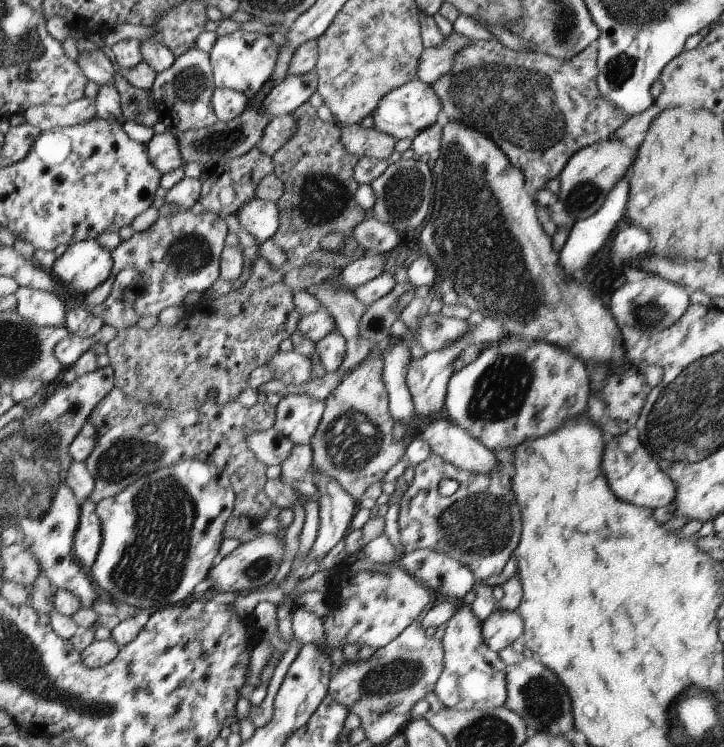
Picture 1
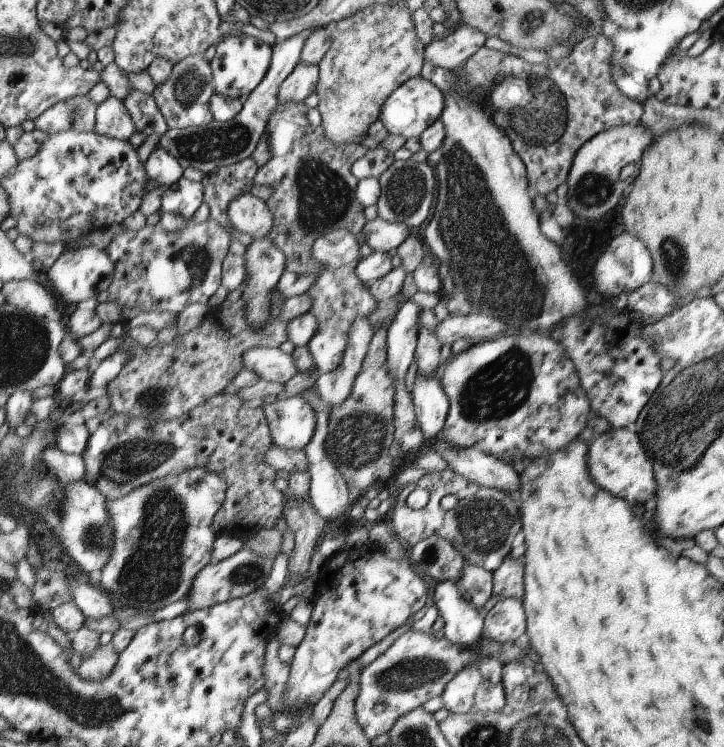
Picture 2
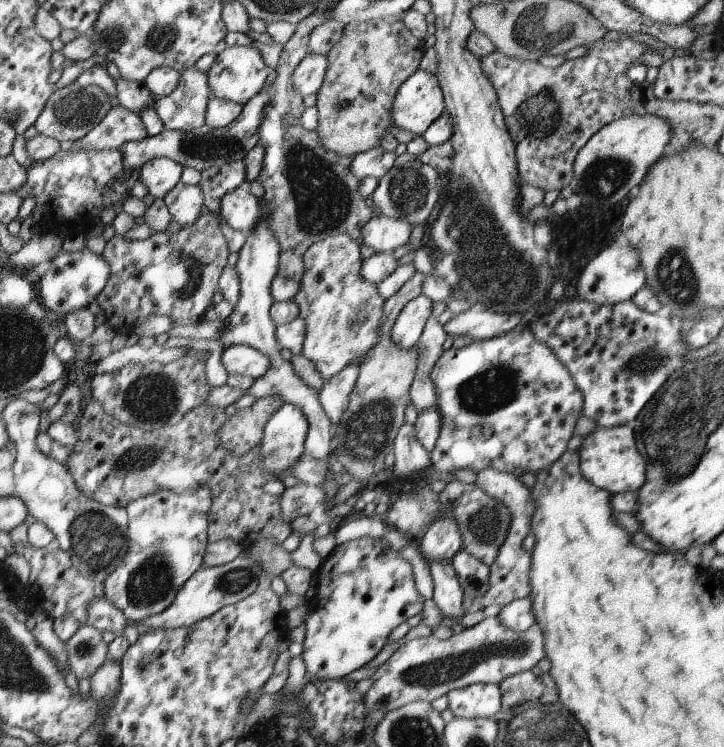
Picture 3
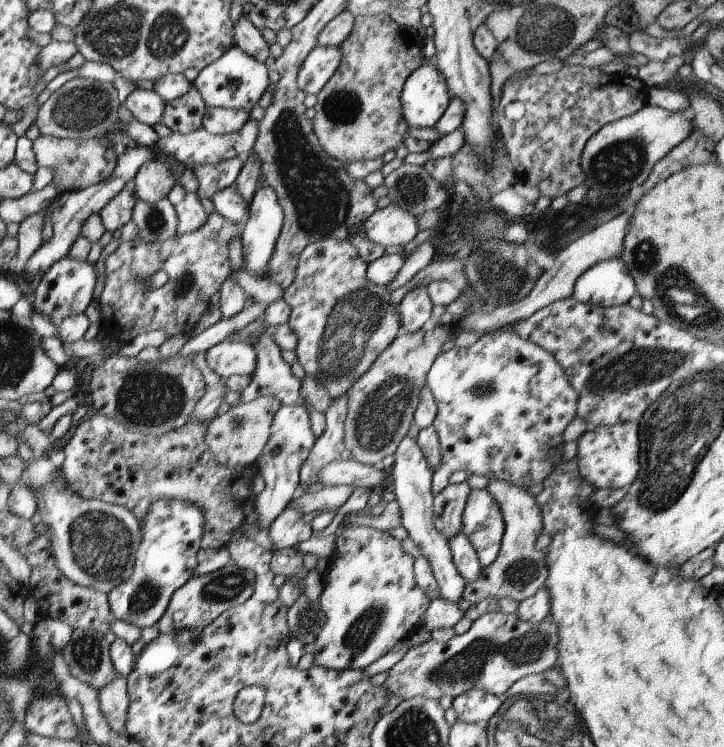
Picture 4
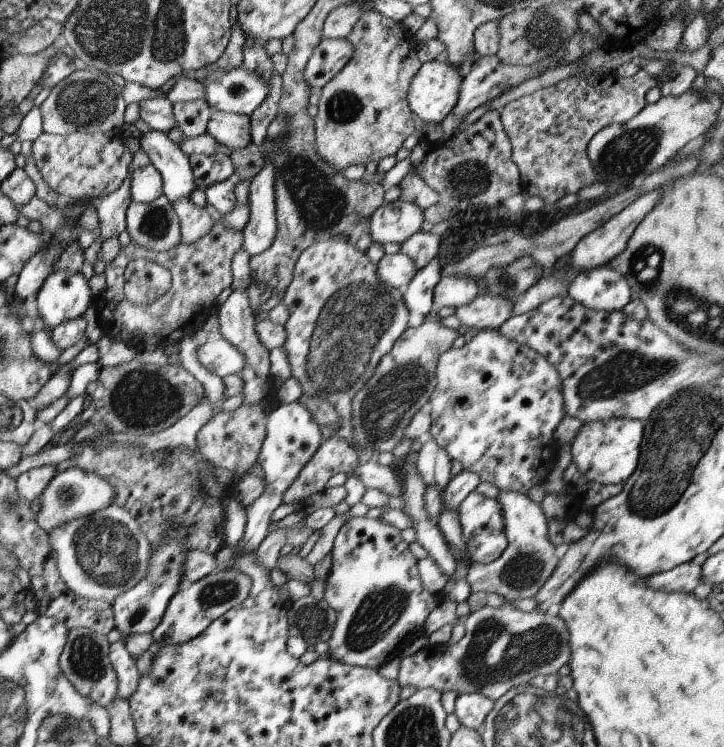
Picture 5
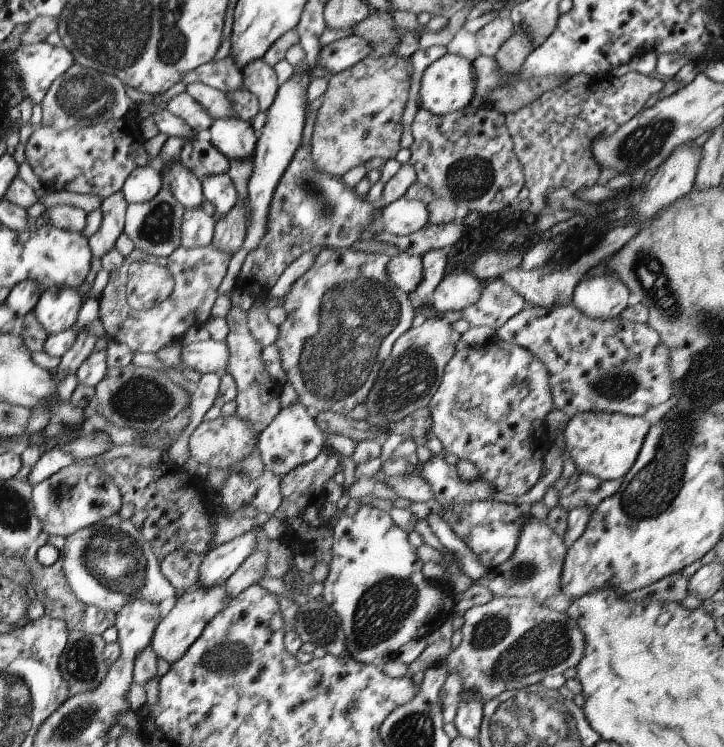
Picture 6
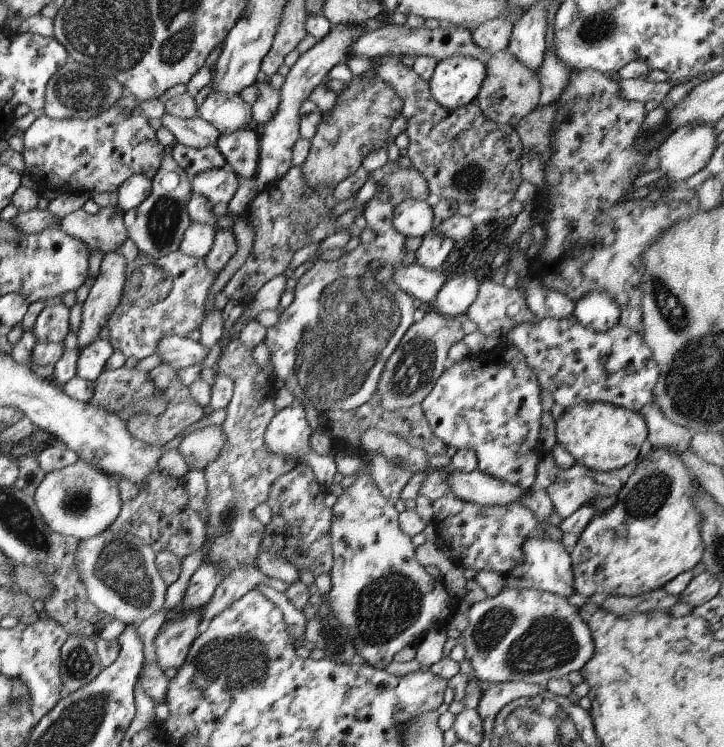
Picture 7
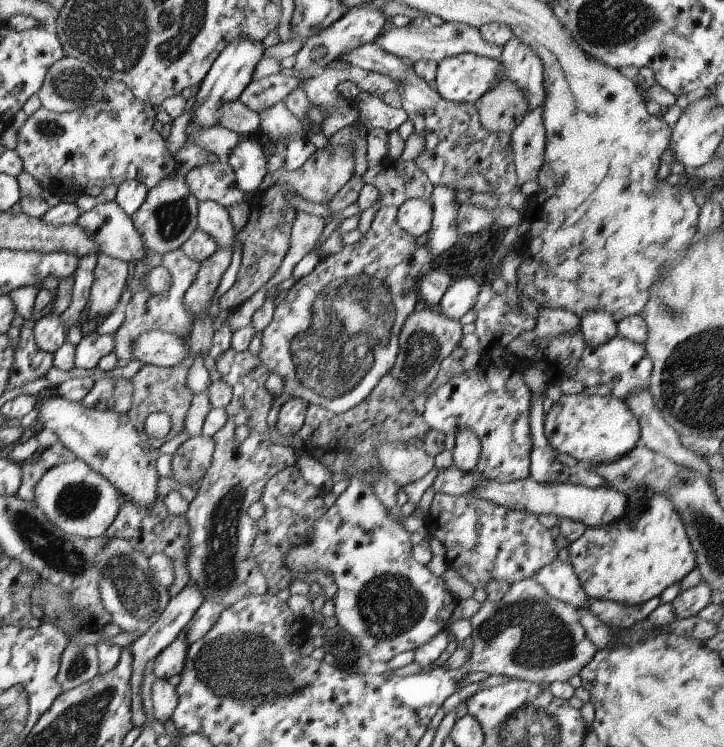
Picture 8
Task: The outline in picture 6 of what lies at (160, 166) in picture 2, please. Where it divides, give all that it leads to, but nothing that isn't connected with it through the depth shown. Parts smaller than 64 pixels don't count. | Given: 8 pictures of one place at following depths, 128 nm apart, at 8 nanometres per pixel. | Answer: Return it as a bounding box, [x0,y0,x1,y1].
[120,164,162,204]

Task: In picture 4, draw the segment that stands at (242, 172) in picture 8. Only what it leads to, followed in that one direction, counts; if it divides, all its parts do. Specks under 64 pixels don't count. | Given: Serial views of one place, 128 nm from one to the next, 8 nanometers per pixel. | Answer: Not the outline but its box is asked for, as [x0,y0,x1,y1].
[202,107,249,134]

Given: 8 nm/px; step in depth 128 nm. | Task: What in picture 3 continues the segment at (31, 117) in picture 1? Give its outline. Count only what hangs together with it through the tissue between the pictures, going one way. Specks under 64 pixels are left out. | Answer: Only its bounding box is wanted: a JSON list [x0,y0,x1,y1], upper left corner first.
[33,82,111,144]

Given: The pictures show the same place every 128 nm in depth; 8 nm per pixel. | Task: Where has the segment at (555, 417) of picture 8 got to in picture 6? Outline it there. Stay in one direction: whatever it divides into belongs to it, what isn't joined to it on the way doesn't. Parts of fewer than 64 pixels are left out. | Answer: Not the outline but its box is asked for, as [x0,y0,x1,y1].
[562,412,649,481]

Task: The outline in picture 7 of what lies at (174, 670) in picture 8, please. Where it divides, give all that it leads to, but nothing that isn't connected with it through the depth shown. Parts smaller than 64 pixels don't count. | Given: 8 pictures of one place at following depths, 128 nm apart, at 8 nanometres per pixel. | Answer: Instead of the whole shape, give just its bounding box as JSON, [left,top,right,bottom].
[152,610,199,671]

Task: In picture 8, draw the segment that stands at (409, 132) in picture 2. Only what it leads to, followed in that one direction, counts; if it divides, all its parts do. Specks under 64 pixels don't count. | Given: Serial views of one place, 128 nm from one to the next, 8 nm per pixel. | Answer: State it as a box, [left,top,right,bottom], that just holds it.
[433,53,504,105]

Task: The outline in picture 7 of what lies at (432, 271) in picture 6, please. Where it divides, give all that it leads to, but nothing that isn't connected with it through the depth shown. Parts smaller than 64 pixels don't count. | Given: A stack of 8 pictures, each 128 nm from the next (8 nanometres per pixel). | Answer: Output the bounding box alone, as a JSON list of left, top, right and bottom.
[415,232,453,270]

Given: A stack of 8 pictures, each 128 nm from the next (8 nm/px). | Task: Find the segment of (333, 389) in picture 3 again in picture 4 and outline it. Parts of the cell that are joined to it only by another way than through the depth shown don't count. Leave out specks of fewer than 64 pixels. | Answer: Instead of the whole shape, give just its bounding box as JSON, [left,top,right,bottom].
[292,395,351,498]

